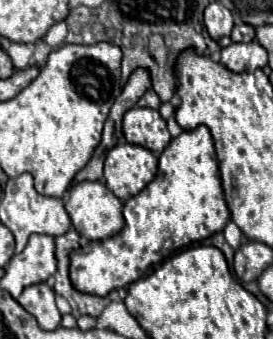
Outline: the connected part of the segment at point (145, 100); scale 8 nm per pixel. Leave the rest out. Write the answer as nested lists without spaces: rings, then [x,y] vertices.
[[[147,90],[147,92],[139,98],[137,106],[147,106],[147,108],[153,108],[153,110],[159,110],[161,100],[159,100],[159,96],[155,94],[155,90]]]

